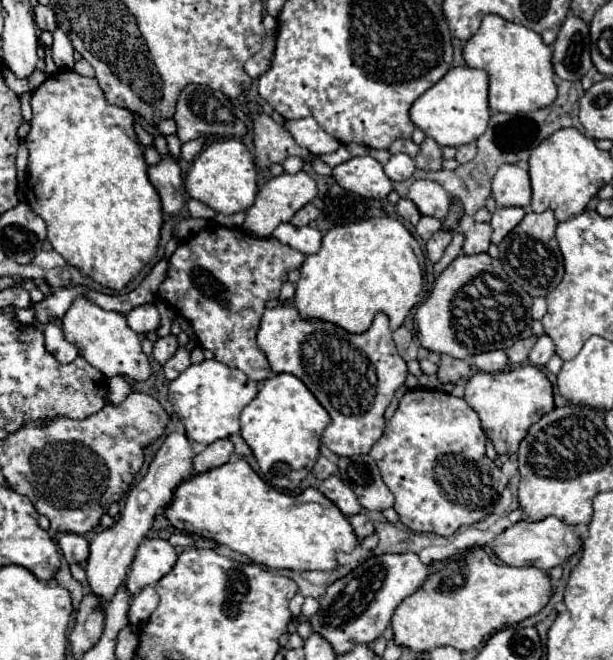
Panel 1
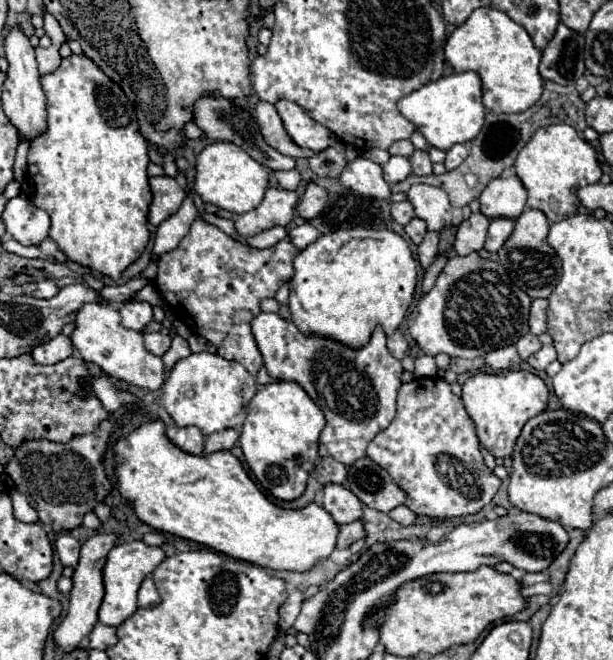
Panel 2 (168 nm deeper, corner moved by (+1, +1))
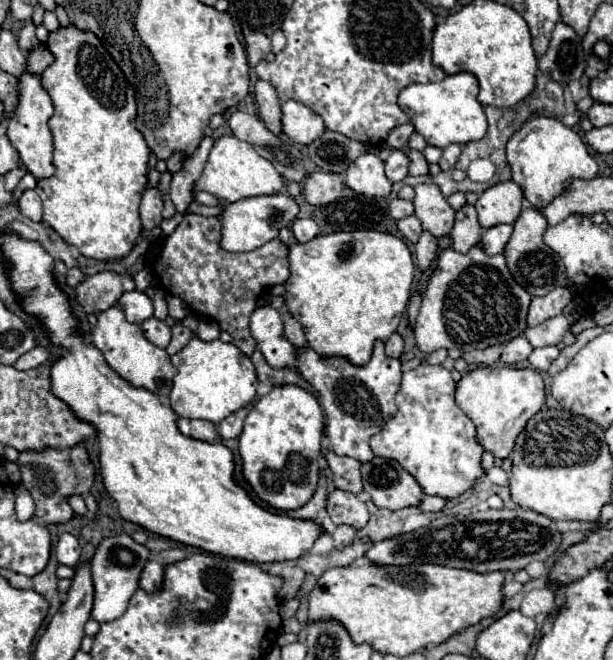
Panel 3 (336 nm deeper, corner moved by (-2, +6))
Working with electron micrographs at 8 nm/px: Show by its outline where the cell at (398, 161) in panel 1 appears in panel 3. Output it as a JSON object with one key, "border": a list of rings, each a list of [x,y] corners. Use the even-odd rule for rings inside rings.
{"border":[[[394,151],[388,159],[386,159],[386,177],[396,183],[402,181],[408,175],[408,157],[404,151]]]}

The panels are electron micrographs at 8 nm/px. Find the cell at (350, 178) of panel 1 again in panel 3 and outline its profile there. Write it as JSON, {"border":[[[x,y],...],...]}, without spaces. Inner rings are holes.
{"border":[[[374,153],[360,155],[348,167],[346,185],[364,197],[388,197],[392,189],[392,183],[384,175],[384,161]]]}

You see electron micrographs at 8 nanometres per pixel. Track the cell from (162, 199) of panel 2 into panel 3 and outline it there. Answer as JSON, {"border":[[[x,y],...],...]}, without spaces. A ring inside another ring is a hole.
{"border":[[[146,189],[140,203],[140,219],[144,229],[154,229],[162,223],[162,195],[158,189]]]}

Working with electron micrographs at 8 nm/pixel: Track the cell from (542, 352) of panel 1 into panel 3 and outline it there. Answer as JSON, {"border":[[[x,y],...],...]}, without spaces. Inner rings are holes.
{"border":[[[542,347],[542,349],[534,349],[532,355],[528,357],[528,363],[538,369],[538,371],[546,371],[550,367],[550,363],[558,357],[558,347]]]}

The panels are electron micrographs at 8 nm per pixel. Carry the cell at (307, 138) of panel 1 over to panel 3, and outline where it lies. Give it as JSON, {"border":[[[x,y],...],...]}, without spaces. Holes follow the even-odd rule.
{"border":[[[298,101],[282,103],[282,131],[294,143],[310,145],[324,131],[322,117]]]}

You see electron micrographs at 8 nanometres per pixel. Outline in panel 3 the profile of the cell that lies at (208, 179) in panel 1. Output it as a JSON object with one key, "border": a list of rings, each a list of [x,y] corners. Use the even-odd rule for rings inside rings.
{"border":[[[224,135],[216,139],[210,151],[210,157],[204,165],[204,173],[194,183],[192,197],[196,197],[200,191],[208,191],[232,203],[234,199],[244,199],[244,197],[254,197],[254,195],[274,195],[274,193],[280,193],[284,187],[286,187],[284,177],[274,169],[274,165],[268,159],[260,157],[250,143],[240,141],[234,135]]]}

